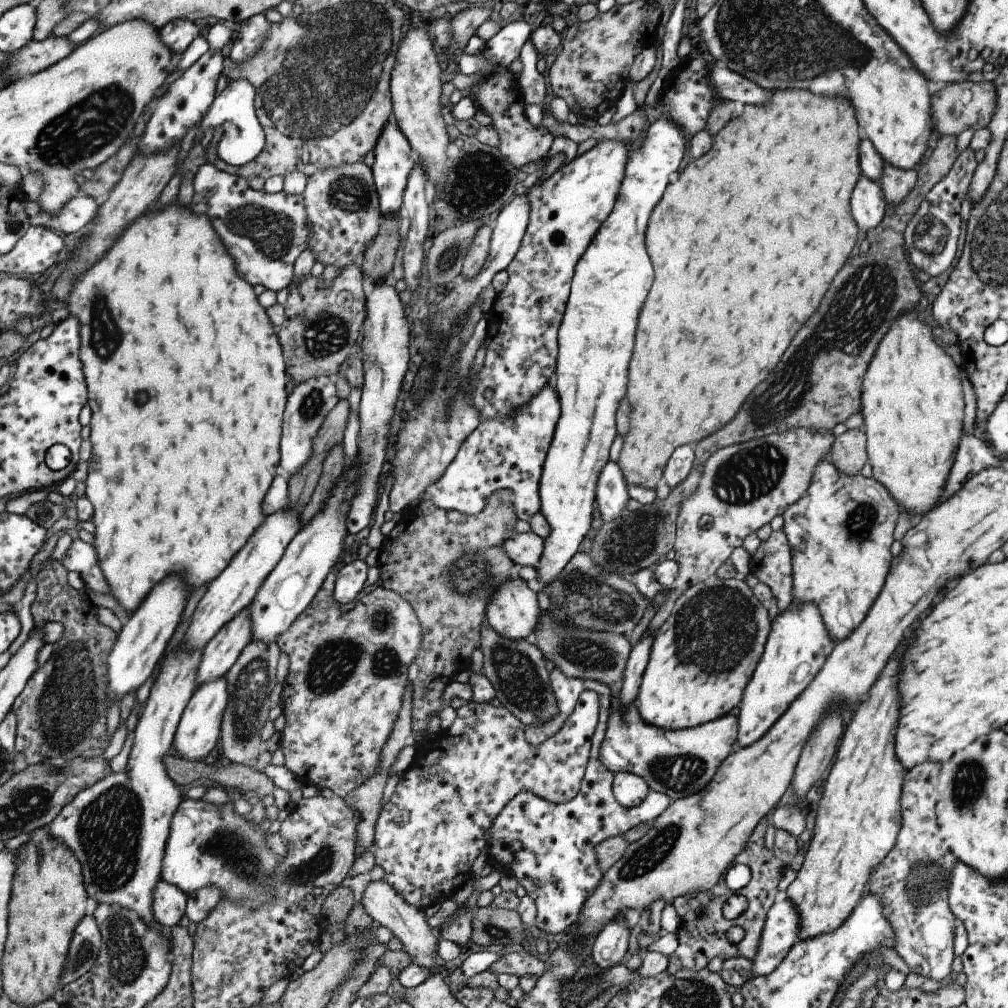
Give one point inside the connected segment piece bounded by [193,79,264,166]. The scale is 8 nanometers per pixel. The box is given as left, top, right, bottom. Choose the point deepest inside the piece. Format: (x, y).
(232, 111)

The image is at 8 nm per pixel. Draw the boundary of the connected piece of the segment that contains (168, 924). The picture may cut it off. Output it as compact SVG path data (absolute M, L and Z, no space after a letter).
M163 879L152 890L152 915L155 923L169 930L179 922L186 909L186 896Z

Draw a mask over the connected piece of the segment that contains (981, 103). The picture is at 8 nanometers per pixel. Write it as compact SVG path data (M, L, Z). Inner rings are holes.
M971 81L951 83L949 86L930 95L930 117L932 130L940 136L958 135L971 128L974 132L987 126L992 117L995 102L994 84L991 82L974 83Z

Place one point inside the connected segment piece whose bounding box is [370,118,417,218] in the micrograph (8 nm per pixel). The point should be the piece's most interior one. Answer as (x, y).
(393, 158)

